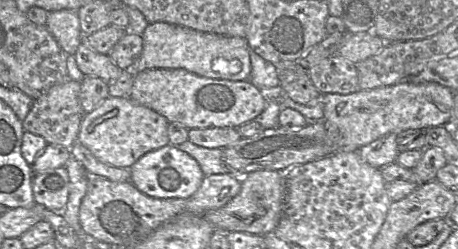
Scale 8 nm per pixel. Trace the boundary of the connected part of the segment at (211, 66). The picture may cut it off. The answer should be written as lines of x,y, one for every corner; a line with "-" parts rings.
168,22
149,23
141,34
143,48
130,71
182,68
196,75
231,81
248,80
251,72
250,47
244,37
201,32

